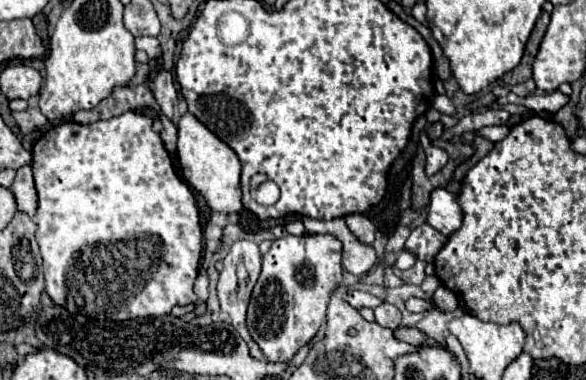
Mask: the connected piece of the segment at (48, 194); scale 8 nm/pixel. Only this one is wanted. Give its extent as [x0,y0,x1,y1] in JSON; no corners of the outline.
[32,111,202,321]

